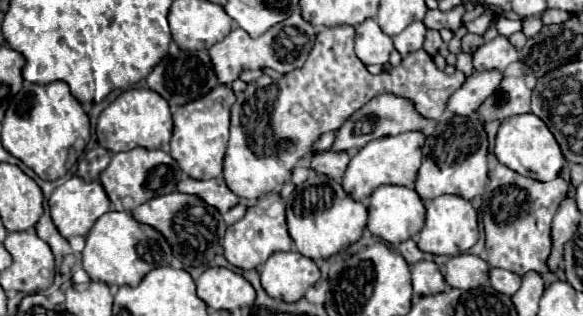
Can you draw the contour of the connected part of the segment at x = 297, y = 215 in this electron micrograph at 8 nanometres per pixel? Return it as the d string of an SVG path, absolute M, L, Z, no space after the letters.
M311 172L311 176L295 188L295 192L287 198L287 226L289 234L295 242L297 252L311 260L331 258L337 252L343 252L347 246L355 244L367 224L367 208L359 200L351 200L343 190L339 180L331 180L319 172Z

